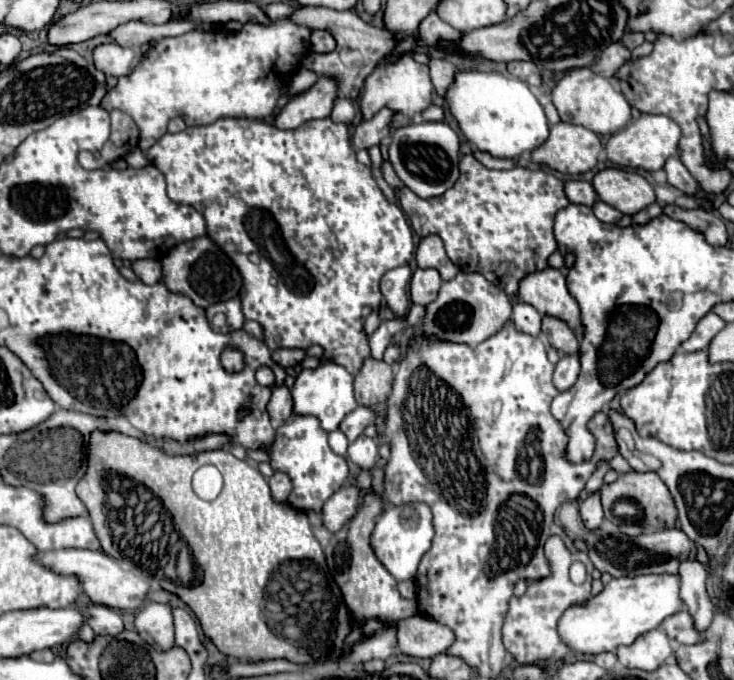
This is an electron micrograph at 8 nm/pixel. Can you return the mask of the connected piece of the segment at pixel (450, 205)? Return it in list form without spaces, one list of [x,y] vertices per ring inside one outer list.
[[[463,156],[459,162],[461,176],[459,180],[441,196],[423,200],[407,186],[399,190],[399,204],[409,218],[413,230],[423,238],[429,234],[441,236],[447,256],[453,264],[457,264],[463,272],[479,272],[487,280],[503,286],[503,290],[517,300],[519,280],[531,272],[547,268],[547,258],[557,250],[557,242],[553,236],[553,218],[557,210],[569,206],[569,200],[563,190],[563,182],[545,172],[545,170],[529,170],[529,168],[513,168],[513,170],[489,170],[475,156]]]

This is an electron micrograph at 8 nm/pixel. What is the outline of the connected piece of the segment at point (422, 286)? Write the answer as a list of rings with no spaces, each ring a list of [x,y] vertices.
[[[417,268],[411,278],[413,304],[423,304],[423,306],[431,304],[431,300],[435,300],[435,296],[439,294],[441,284],[443,284],[443,280],[435,268],[425,268],[425,270]]]

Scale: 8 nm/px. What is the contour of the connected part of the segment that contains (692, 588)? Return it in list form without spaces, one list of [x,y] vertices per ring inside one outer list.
[[[691,558],[681,564],[679,578],[681,578],[679,596],[683,596],[683,604],[691,612],[695,628],[699,628],[699,632],[705,632],[711,626],[711,616],[713,616],[713,606],[705,590],[707,572],[695,558]]]

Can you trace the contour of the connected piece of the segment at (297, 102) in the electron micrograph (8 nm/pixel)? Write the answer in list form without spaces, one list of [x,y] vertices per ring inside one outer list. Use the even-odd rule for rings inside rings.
[[[321,76],[313,88],[291,98],[291,102],[277,114],[275,126],[297,128],[307,120],[327,118],[337,98],[339,98],[337,80],[331,76]]]

